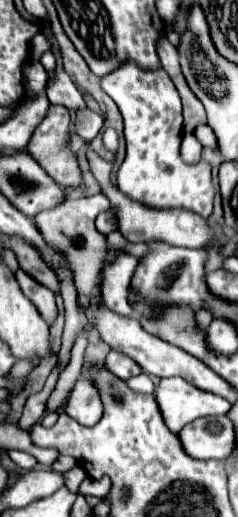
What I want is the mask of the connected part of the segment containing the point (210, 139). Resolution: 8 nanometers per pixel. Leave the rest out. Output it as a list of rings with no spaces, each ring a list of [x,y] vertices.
[[[198,125],[196,131],[194,131],[194,135],[200,139],[200,143],[202,143],[204,147],[218,149],[218,141],[216,141],[216,135],[214,135],[214,131],[210,129],[210,125]]]

